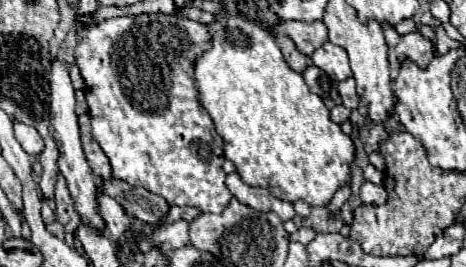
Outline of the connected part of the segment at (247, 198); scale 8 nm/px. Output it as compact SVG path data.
M230 173L226 177L226 187L230 189L230 193L244 205L252 207L252 209L258 209L258 211L276 211L280 215L282 221L288 221L292 219L296 213L294 213L294 207L292 203L288 201L282 201L282 199L276 199L268 189L262 189L262 187L252 187L248 183L242 181L242 177L238 173Z

